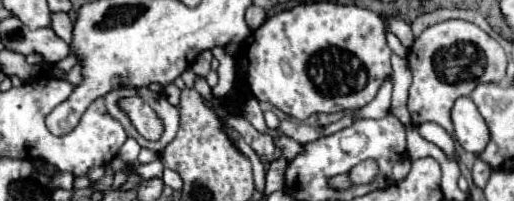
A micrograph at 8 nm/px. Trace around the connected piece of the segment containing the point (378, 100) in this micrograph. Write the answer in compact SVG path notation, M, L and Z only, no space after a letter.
M388 78L378 90L376 98L364 108L356 110L354 118L384 118L390 112L390 96L392 96L392 80Z

